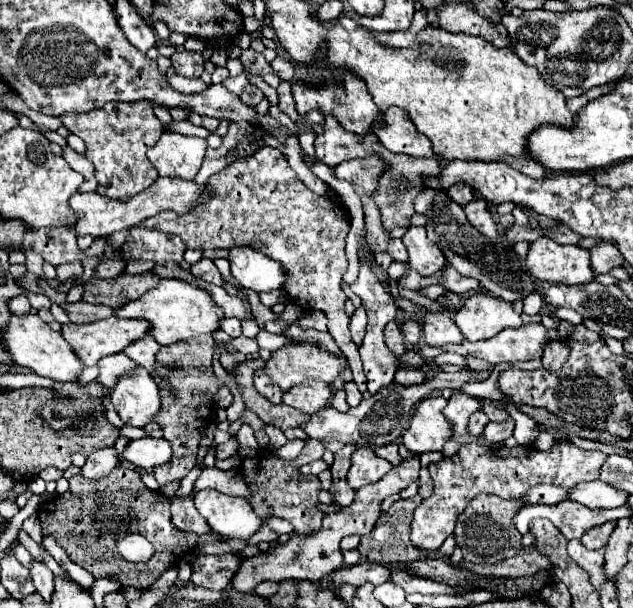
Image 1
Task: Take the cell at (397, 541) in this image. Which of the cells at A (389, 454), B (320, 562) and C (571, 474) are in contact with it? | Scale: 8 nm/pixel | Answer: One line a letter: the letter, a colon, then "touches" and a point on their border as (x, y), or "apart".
A: apart
B: touches (373, 527)
C: touches (410, 531)

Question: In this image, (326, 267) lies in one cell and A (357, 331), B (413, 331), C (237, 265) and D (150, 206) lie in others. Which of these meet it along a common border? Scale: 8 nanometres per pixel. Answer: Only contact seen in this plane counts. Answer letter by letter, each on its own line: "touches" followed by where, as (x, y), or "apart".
A: touches (350, 333)
B: apart
C: touches (267, 256)
D: touches (175, 211)

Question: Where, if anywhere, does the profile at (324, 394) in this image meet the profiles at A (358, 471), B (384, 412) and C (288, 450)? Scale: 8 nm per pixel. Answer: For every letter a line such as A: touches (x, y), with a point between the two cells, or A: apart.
A: apart
B: touches (320, 409)
C: apart

